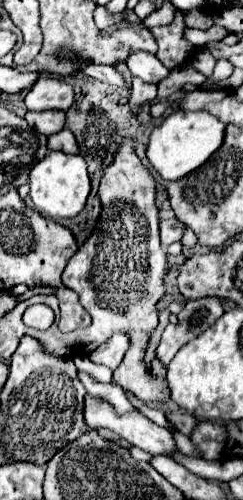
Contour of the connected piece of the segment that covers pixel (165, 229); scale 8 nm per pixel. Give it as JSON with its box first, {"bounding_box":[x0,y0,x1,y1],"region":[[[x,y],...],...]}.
{"bounding_box":[159,218,183,248],"region":[[[177,218],[161,220],[161,224],[159,224],[159,236],[161,236],[163,248],[167,248],[169,244],[181,240],[181,236],[183,236],[183,224]]]}

